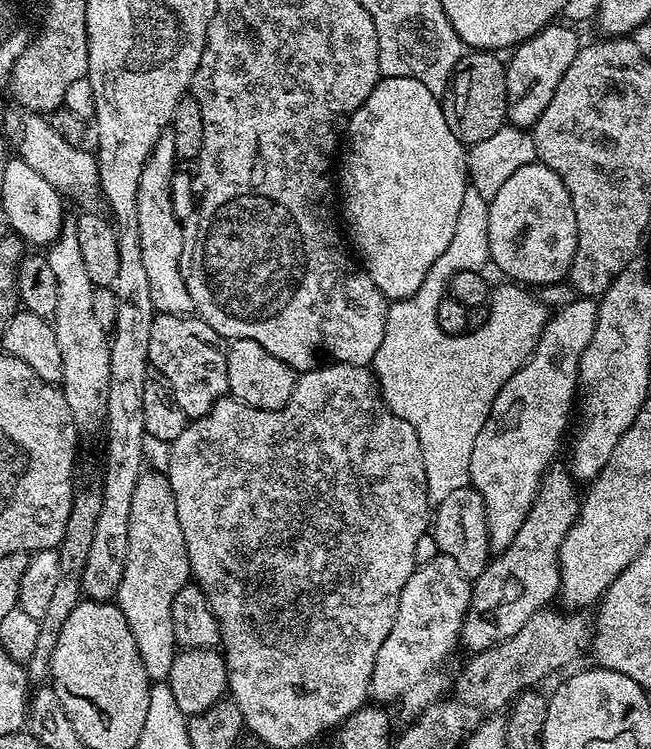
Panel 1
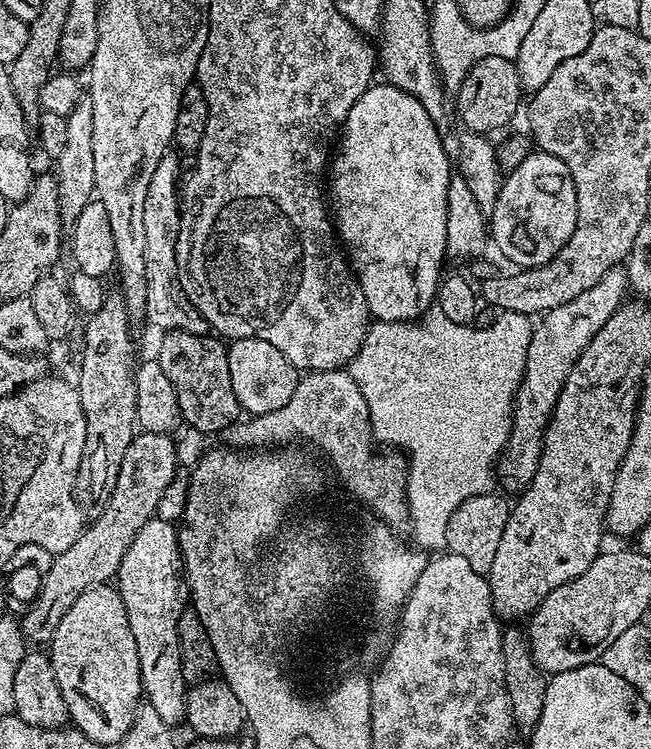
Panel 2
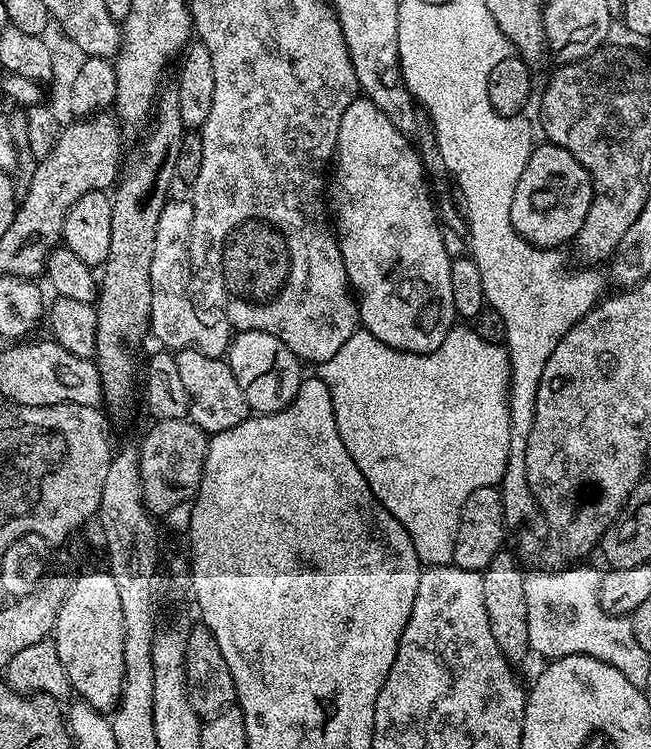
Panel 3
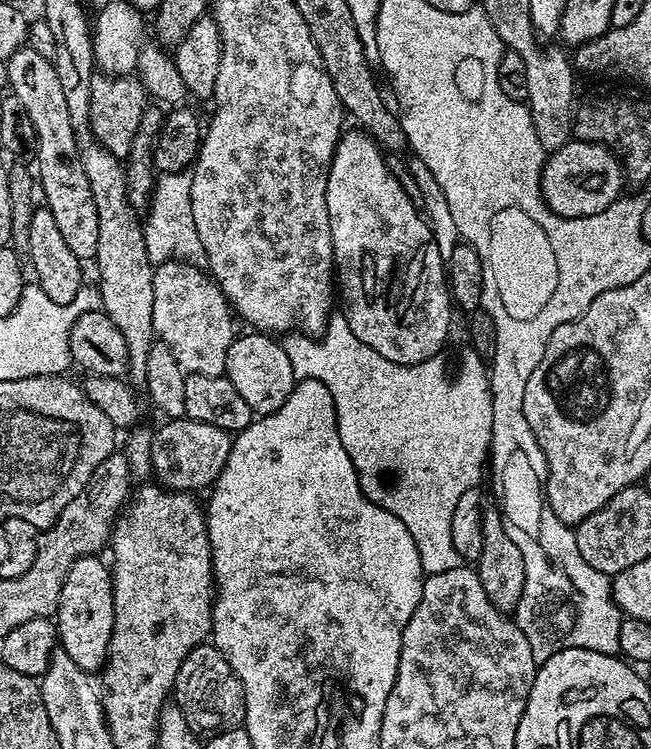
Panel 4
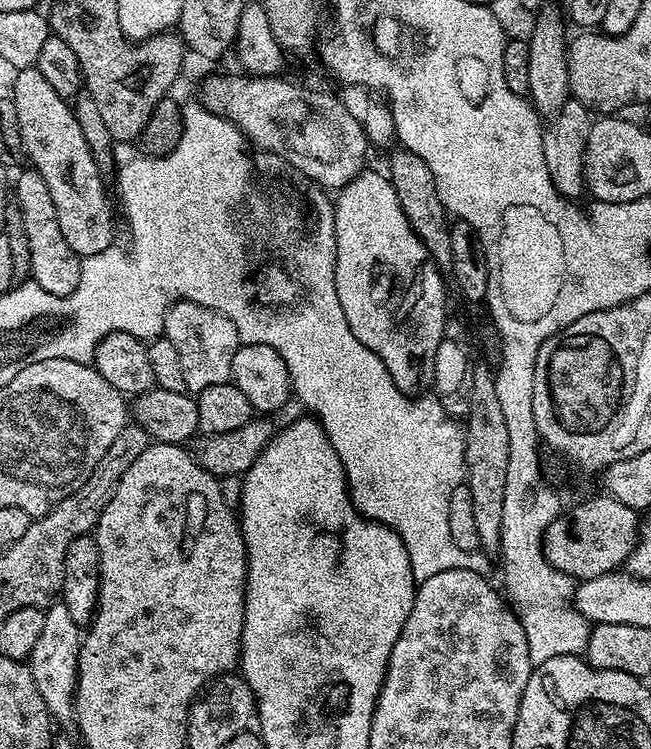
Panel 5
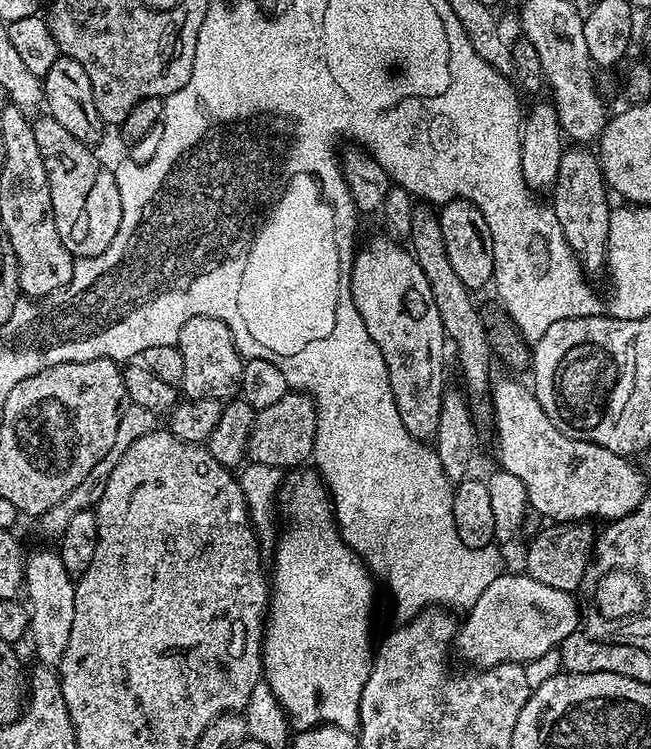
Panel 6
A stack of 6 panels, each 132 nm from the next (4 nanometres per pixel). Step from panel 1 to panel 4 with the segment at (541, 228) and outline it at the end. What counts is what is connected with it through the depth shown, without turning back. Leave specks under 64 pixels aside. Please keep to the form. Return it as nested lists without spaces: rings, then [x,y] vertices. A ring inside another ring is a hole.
[[[573,138],[545,159],[540,188],[548,209],[554,214],[566,218],[602,214],[625,191],[624,166],[621,157],[609,145]]]

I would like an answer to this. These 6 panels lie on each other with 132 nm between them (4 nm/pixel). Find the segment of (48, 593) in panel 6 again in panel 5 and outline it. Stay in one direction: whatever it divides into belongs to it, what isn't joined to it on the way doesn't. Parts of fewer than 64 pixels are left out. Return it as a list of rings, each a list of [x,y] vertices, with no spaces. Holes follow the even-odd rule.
[[[53,602],[44,609],[42,634],[26,663],[34,674],[34,683],[38,685],[38,694],[42,694],[42,702],[46,702],[46,710],[56,722],[71,721],[74,716],[81,639],[81,625],[76,624],[74,618],[70,618],[70,610],[66,610],[63,602]]]

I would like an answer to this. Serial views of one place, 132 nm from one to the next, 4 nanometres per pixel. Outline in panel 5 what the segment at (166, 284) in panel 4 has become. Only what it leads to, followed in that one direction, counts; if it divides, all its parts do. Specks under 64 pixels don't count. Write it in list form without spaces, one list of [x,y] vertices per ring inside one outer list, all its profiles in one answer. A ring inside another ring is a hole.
[[[178,300],[168,309],[163,335],[174,342],[182,358],[182,375],[186,378],[189,393],[195,394],[206,390],[206,386],[231,381],[234,354],[240,349],[242,341],[229,316],[189,300]]]

